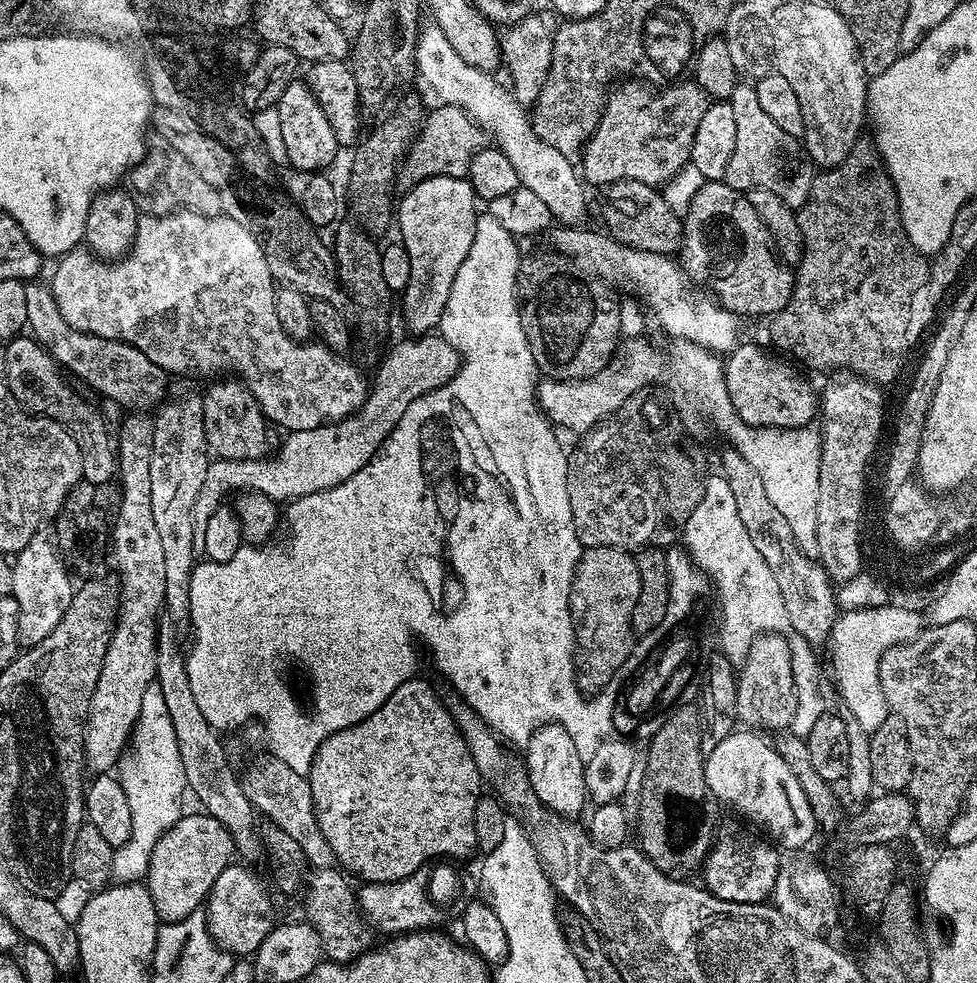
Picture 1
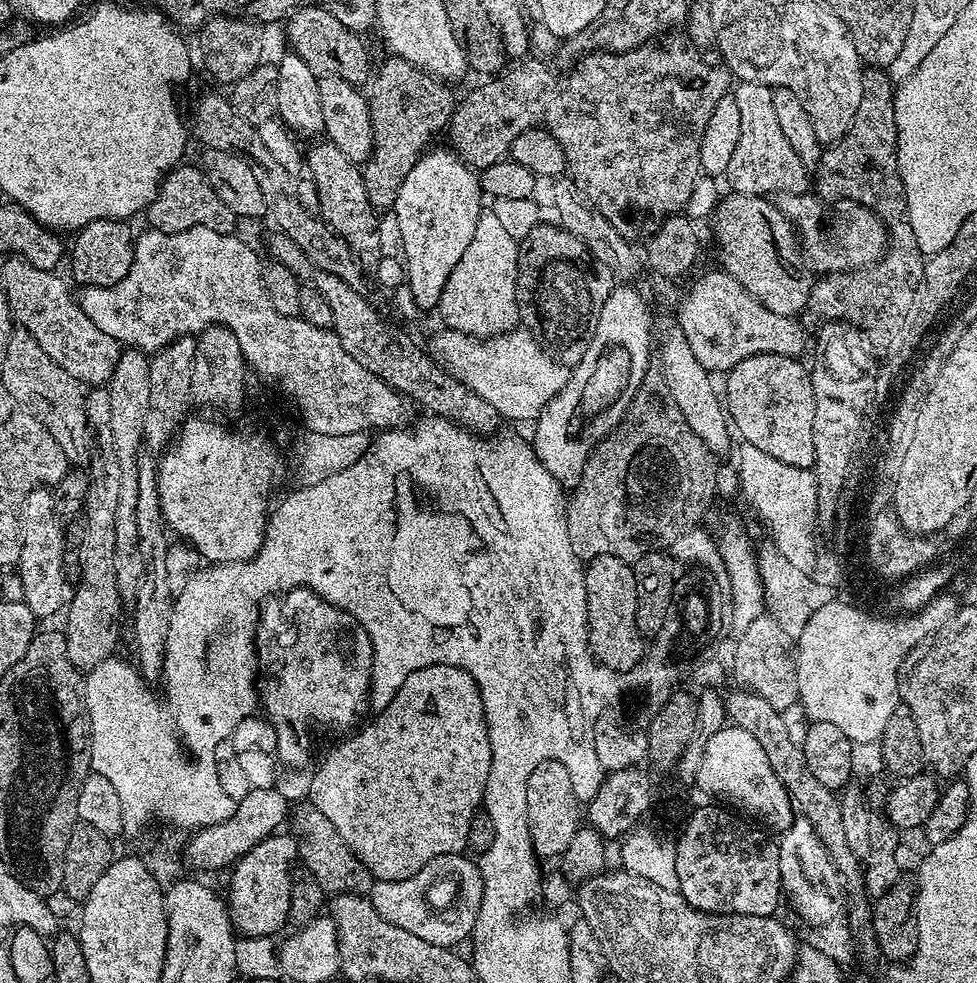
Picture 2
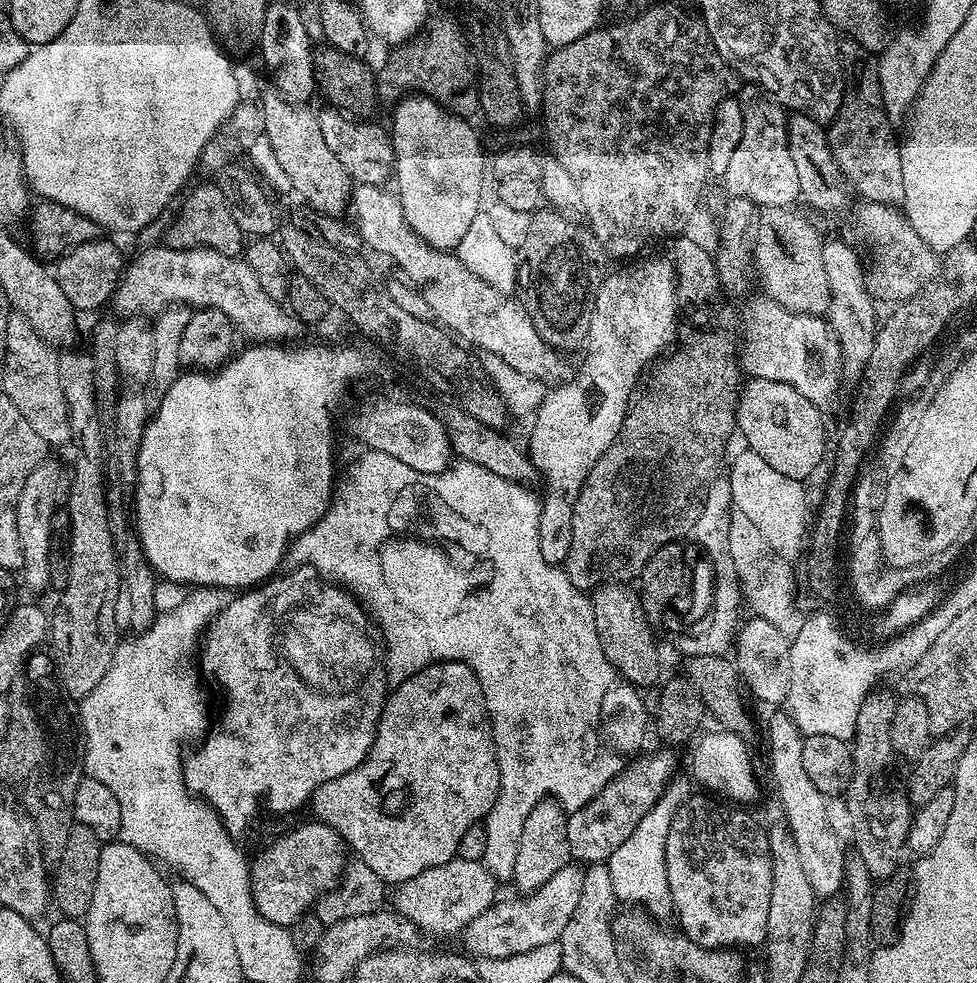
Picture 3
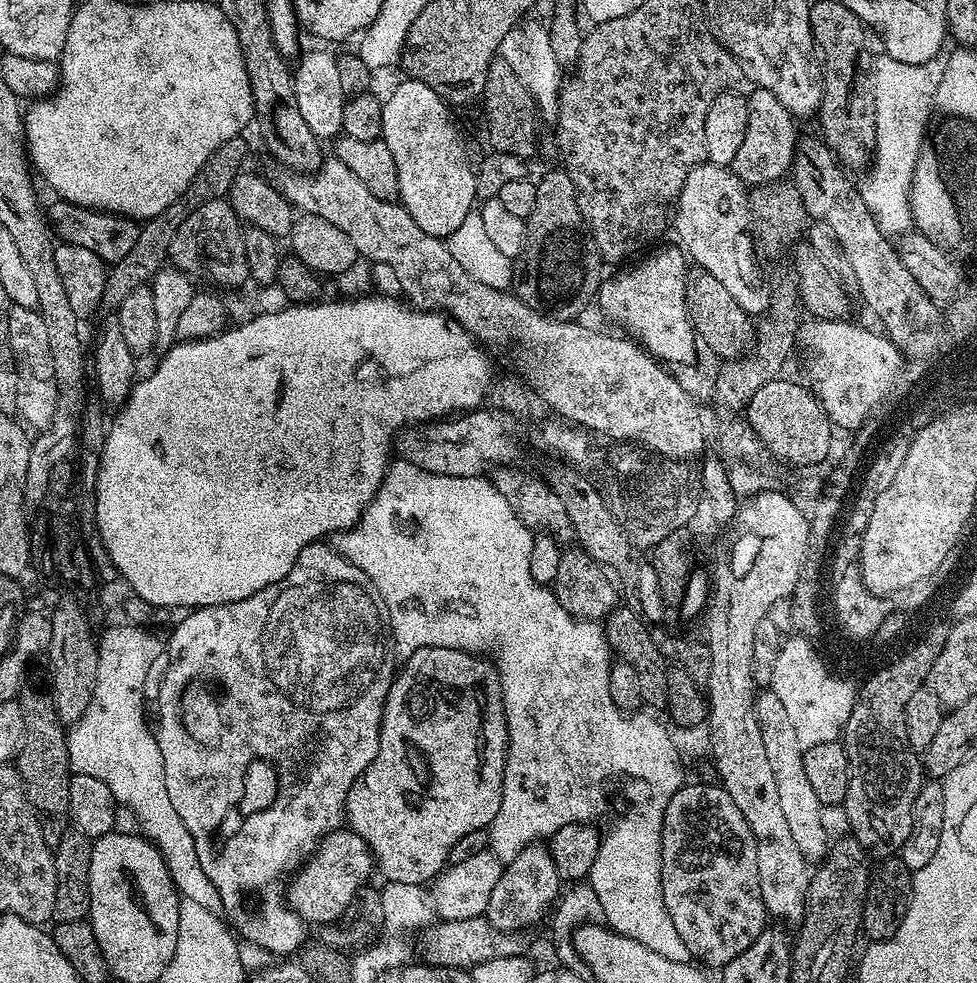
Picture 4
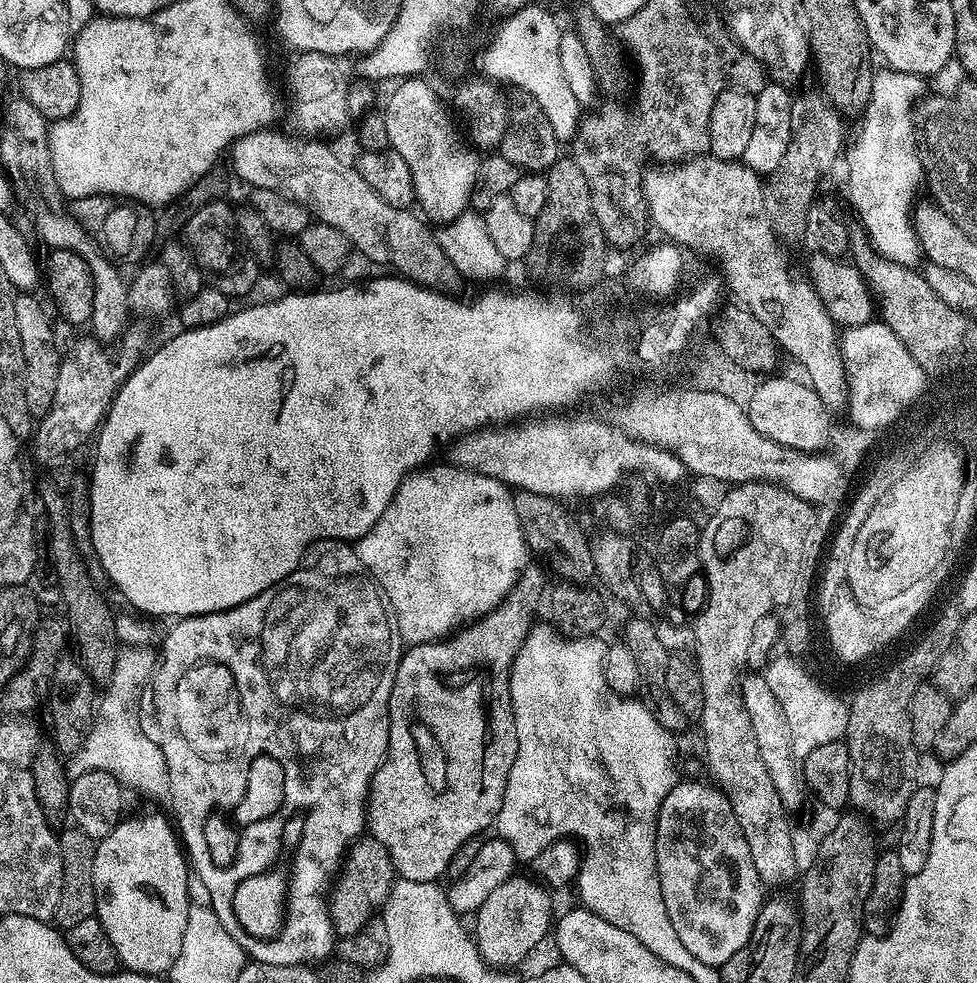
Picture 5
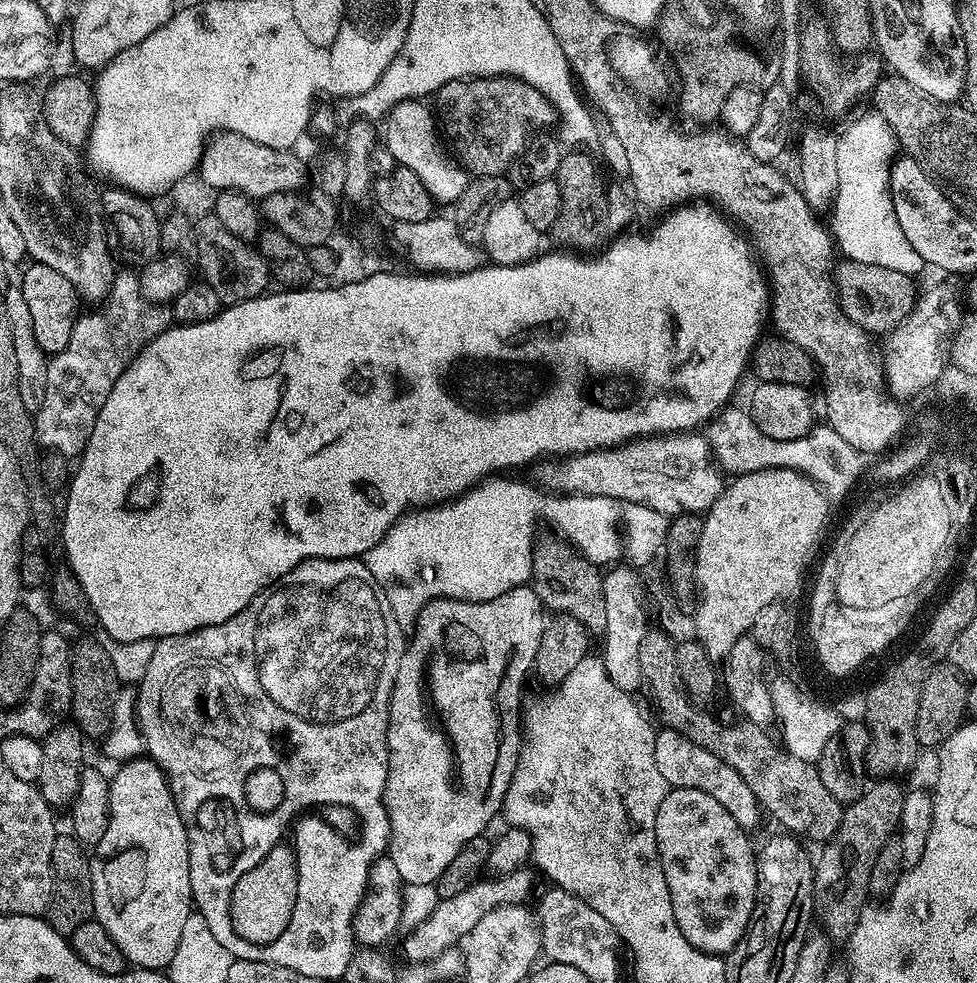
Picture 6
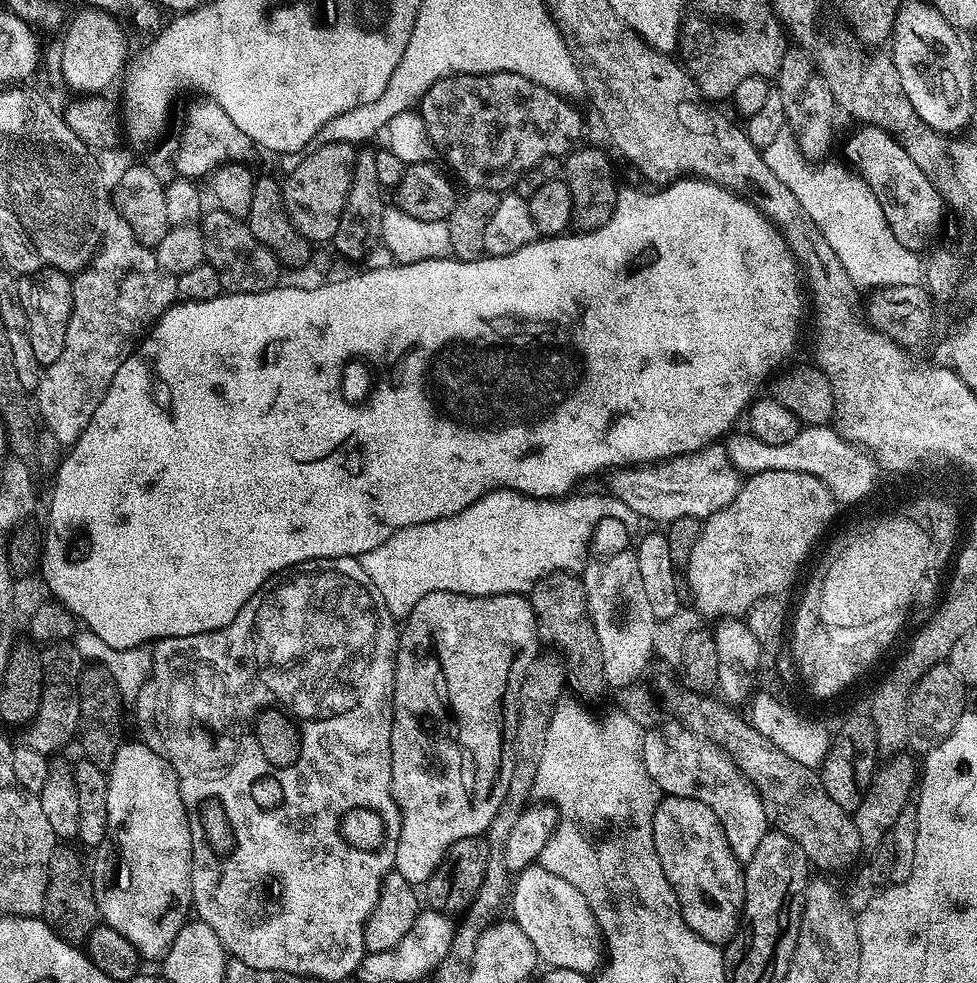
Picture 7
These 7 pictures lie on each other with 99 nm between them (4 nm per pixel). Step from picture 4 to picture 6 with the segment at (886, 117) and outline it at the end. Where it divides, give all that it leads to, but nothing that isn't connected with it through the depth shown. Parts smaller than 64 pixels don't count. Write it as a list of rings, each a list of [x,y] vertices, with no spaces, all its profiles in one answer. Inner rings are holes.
[[[877,115],[845,128],[847,136],[836,142],[838,184],[830,232],[837,249],[845,252],[849,261],[865,267],[890,269],[904,276],[918,275],[922,262],[906,242],[892,209],[892,194],[888,186],[888,163],[898,152],[896,137],[887,122]]]

